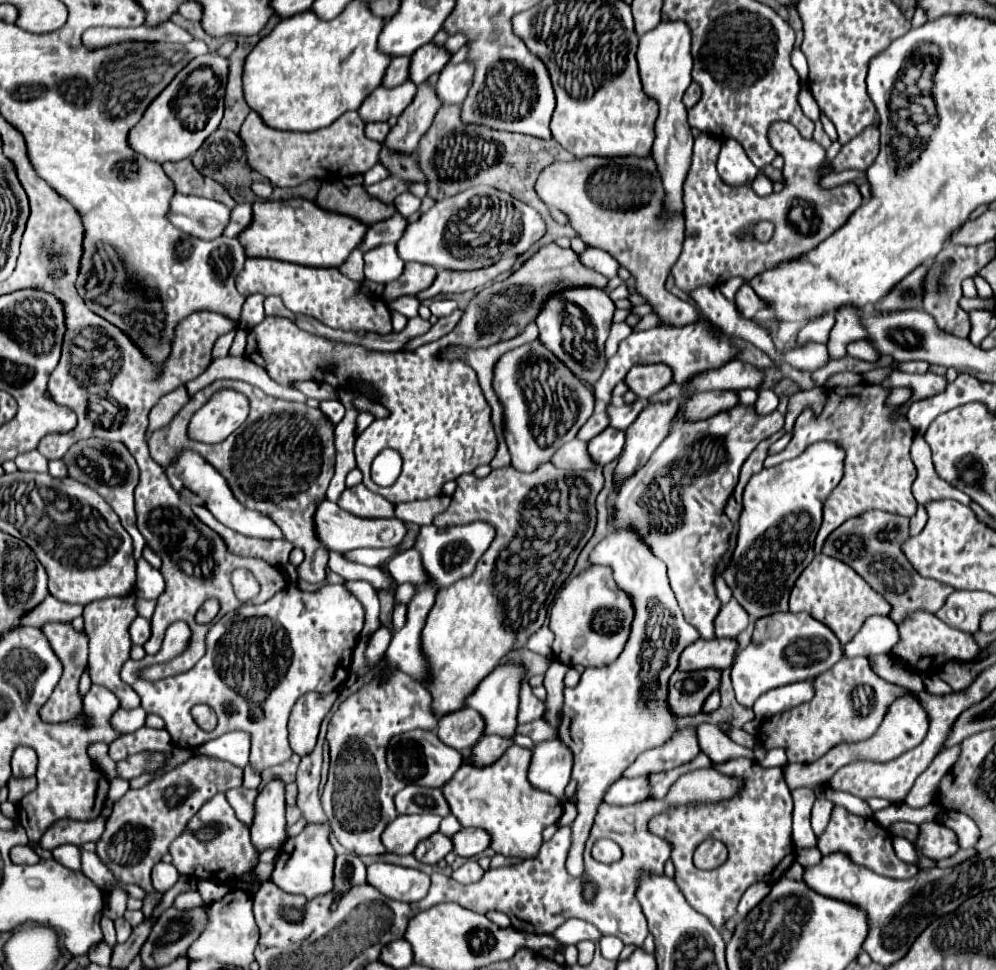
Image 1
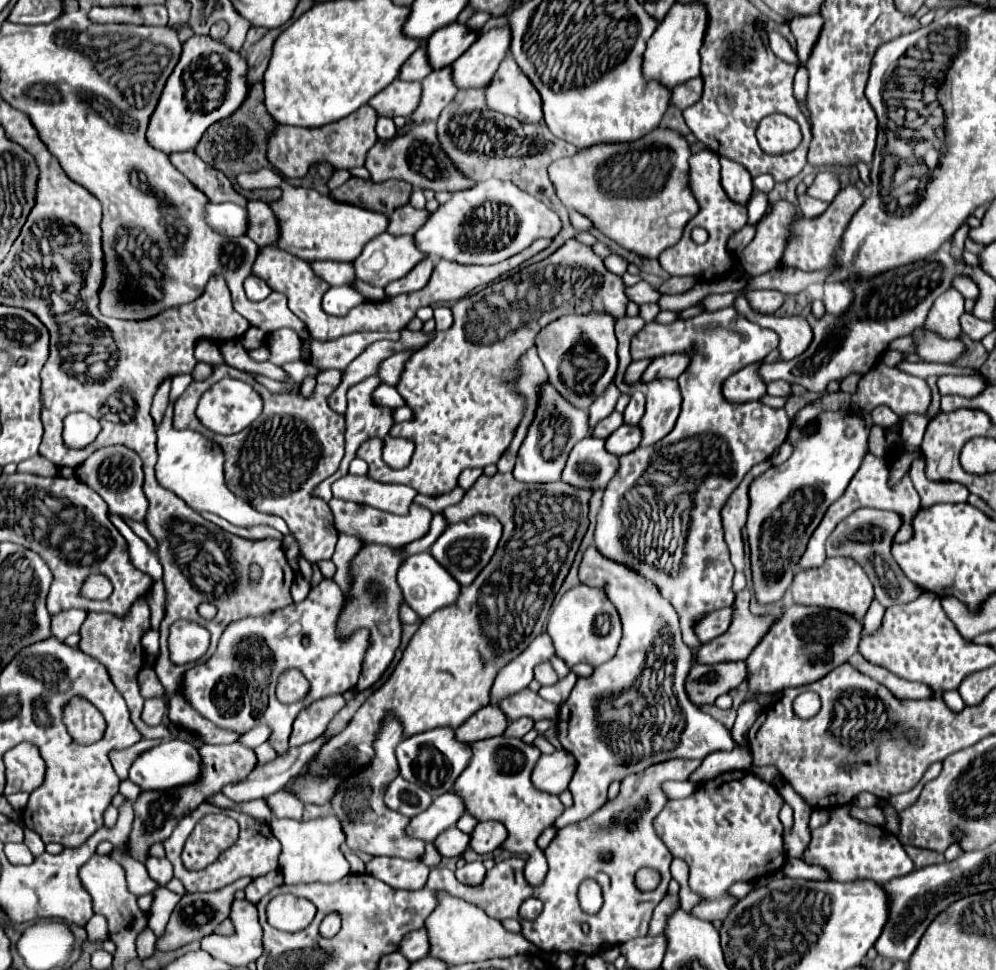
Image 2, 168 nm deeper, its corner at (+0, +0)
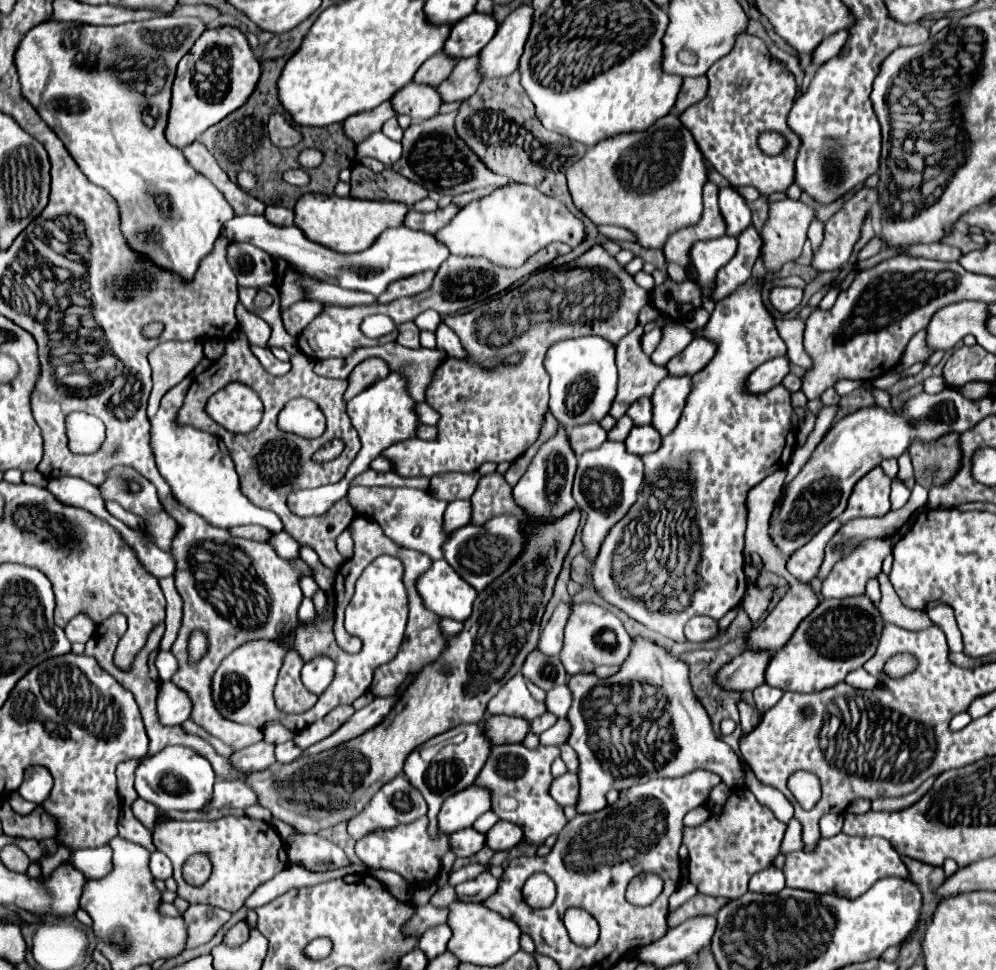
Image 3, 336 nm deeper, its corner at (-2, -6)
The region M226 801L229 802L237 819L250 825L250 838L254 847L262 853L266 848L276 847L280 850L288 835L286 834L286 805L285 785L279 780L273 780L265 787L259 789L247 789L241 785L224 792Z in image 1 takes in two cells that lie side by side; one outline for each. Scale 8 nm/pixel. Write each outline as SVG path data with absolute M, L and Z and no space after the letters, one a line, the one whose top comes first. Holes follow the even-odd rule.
M273 780L265 787L259 788L254 798L250 838L260 853L272 847L280 850L288 837L285 828L285 785L279 780Z
M241 785L240 788L233 788L224 792L226 801L229 802L237 819L244 824L251 825L254 816L254 798L256 798L259 789L247 789Z

